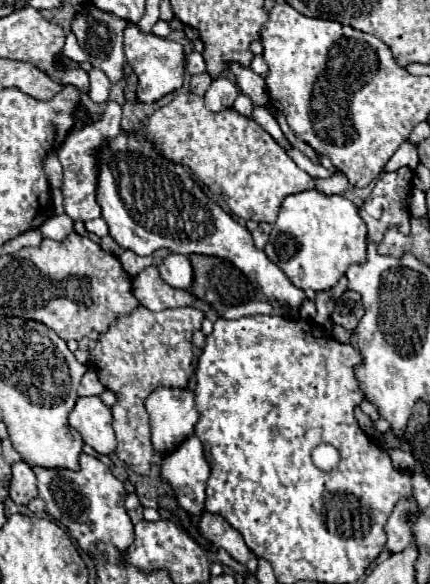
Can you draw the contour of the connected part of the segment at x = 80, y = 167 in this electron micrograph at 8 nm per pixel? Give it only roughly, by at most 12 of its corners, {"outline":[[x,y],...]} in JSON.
{"outline":[[122,106],[74,130],[58,148],[64,210],[74,220],[100,218],[94,154],[118,134]]}

